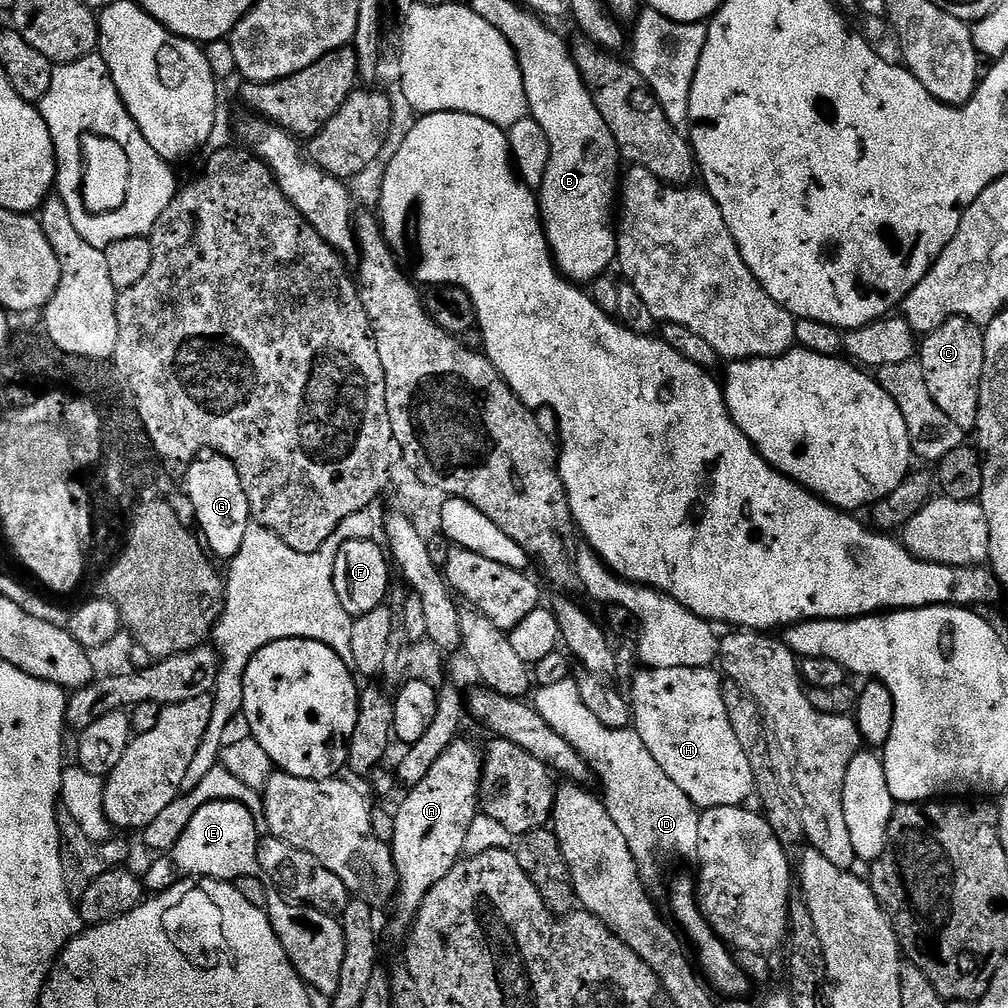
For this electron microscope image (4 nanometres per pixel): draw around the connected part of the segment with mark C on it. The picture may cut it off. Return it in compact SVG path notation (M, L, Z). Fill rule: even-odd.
M951 316L945 324L938 326L933 332L929 332L923 337L922 343L918 348L918 359L922 366L922 374L926 374L926 387L930 389L930 398L934 398L934 402L938 402L938 407L940 407L965 434L971 433L978 422L978 394L980 393L980 383L982 382L982 362L984 361L984 334L981 325L972 324L965 316Z

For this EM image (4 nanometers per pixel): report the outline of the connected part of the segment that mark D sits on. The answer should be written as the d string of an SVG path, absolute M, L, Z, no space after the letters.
M572 678L554 682L554 686L536 688L534 694L535 710L546 726L554 729L588 763L598 784L600 780L604 787L604 805L608 807L614 826L618 826L620 836L626 838L626 846L630 846L630 854L645 881L652 882L659 874L660 863L667 852L695 857L700 825L696 803L682 794L675 782L666 778L662 766L654 762L635 727L602 726L602 722L598 722L598 718L586 707L586 702L582 702L582 694Z

